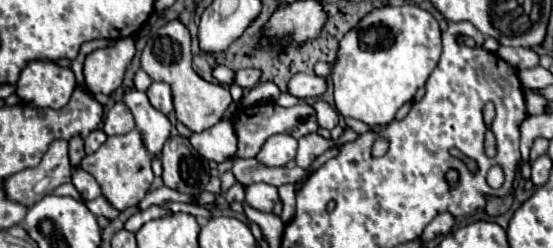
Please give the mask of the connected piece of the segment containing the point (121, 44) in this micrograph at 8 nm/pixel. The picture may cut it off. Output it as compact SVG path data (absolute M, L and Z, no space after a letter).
M118 39L112 49L92 51L84 61L84 79L92 93L112 95L124 81L124 73L136 53L134 39Z

